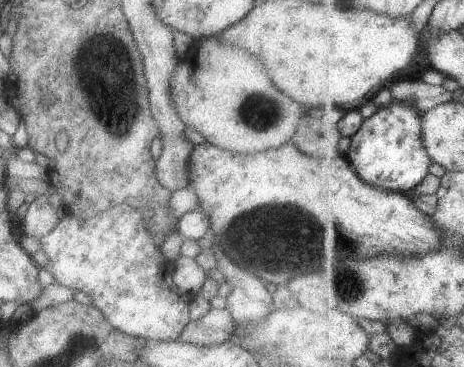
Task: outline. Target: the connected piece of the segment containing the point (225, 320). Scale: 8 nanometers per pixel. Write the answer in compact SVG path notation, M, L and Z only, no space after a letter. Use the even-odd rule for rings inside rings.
M210 308L206 315L196 320L189 320L177 340L198 347L210 347L230 341L232 331L234 320L228 310Z

